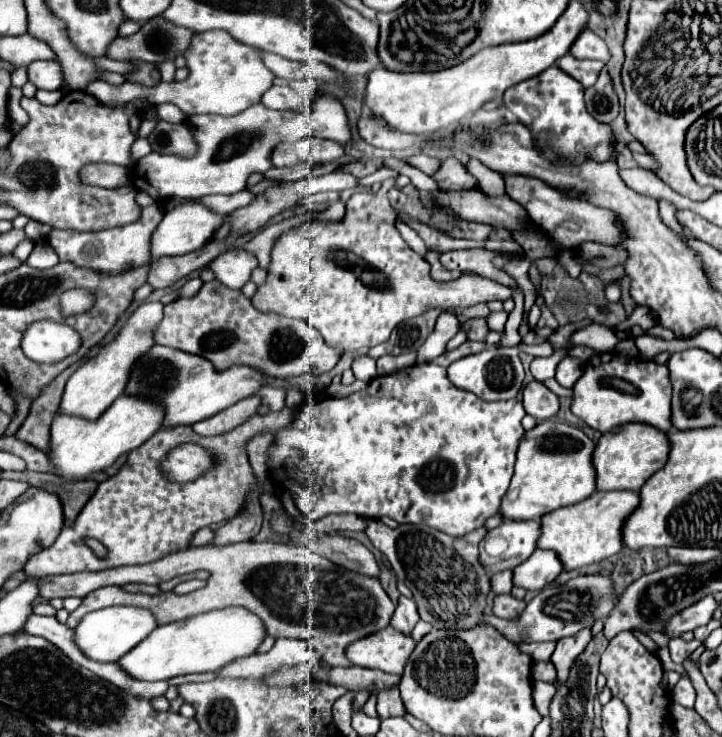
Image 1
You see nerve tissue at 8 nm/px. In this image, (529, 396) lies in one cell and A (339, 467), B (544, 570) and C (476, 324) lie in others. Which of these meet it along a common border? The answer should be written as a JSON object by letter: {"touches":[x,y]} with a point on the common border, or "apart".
{"A":{"touches":[522,404]},"B":"apart","C":"apart"}

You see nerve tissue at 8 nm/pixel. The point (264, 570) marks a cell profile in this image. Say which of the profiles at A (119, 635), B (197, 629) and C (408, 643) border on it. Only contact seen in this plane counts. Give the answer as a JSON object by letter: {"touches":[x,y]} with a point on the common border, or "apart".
{"A":{"touches":[124,605]},"B":{"touches":[222,608]},"C":{"touches":[364,637]}}

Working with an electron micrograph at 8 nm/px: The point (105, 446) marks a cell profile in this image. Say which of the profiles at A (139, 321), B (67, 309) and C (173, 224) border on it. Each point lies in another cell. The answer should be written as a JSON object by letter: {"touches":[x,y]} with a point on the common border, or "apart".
{"A":{"touches":[96,418]},"B":"apart","C":"apart"}

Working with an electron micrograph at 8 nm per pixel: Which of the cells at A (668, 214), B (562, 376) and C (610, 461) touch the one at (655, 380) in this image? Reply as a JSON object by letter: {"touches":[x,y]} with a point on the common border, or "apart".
{"A":"apart","B":{"touches":[579,377]},"C":{"touches":[637,421]}}

